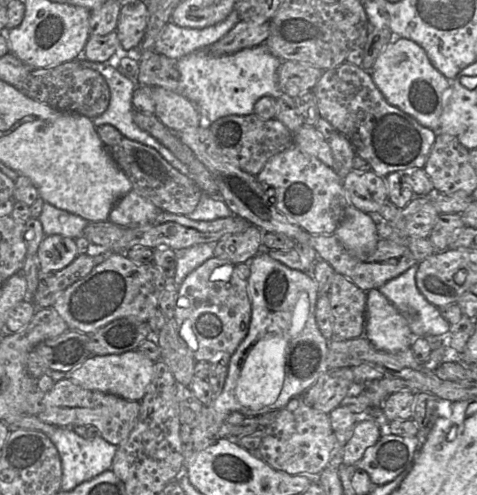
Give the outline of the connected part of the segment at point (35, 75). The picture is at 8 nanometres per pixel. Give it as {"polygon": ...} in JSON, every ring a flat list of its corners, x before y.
{"polygon":[[71,60,56,66,32,69,16,87,27,97,61,110,77,112,94,118,102,114,109,104,109,88,103,76,83,67,78,60]]}

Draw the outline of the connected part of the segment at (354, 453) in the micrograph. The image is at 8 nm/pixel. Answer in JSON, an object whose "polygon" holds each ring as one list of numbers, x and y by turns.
{"polygon":[[371,419,358,421,350,440,344,446,343,464,355,465,364,456,365,451,376,444,381,436,381,428,376,421]]}

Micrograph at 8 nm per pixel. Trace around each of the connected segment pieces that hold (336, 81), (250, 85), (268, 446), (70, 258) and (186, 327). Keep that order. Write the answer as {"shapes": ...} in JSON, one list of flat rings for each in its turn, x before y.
{"shapes":[[[344,62,335,68,325,70,312,92,316,97,320,116,351,142,356,155,365,159,377,175,385,178,392,172,424,167,436,141,436,132,422,126,396,106,390,105,373,82,370,71]],[[264,43,220,56,200,49,174,61,180,73,177,93,190,100,203,121,208,123,227,115,250,115,259,98,272,96,277,99,283,93,277,76,282,60,274,56]],[[292,399,267,426,256,456,273,469,290,475,319,475,328,466,336,443,329,414,315,410,300,399]],[[45,235,41,241,37,257,41,272,57,272,71,264,79,255,76,241,62,235]],[[212,257,190,272,178,288,174,319,181,337,192,350,196,361,229,358,246,337,252,314,247,279,240,276,236,264,230,260]]]}

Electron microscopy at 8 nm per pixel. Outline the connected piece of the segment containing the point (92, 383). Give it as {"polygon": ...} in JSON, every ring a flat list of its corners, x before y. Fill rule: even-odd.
{"polygon":[[137,350,122,354,90,356,78,368,67,373,66,378,88,389,117,395,130,401,140,401,151,382,154,362]]}

